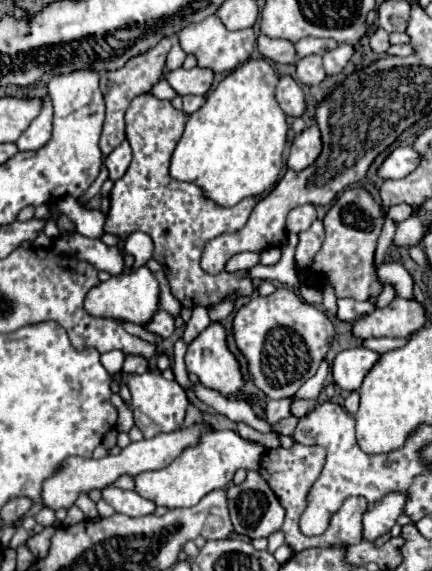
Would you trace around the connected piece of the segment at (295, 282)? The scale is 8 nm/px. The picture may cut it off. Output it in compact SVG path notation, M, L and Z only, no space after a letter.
M288 232L286 242L282 246L282 258L274 264L274 266L264 266L258 264L250 270L250 276L256 280L278 280L288 288L298 290L300 288L300 280L296 274L296 266L294 266L294 252L296 252L296 244L298 244L298 234Z

